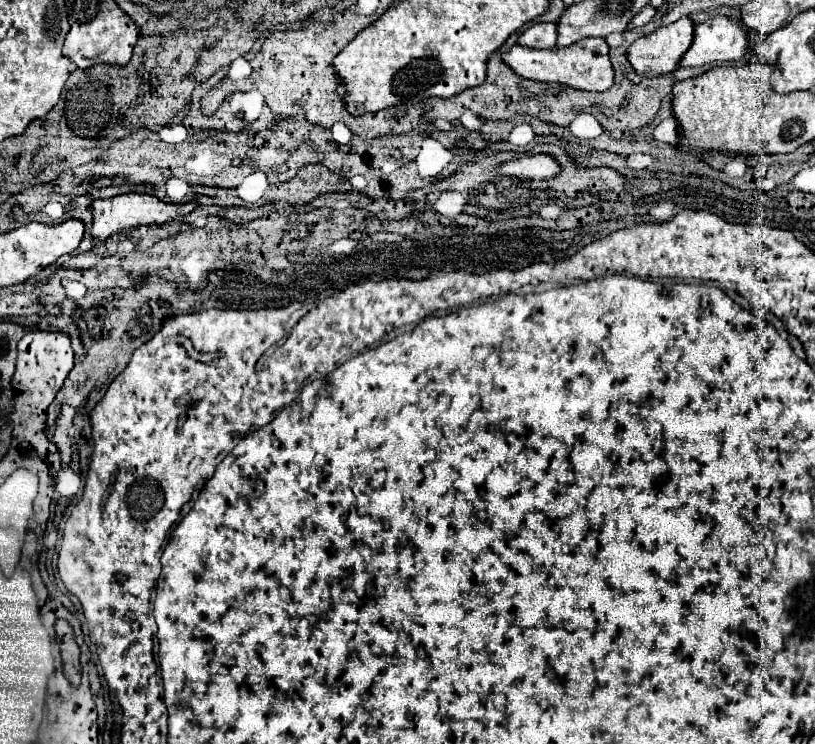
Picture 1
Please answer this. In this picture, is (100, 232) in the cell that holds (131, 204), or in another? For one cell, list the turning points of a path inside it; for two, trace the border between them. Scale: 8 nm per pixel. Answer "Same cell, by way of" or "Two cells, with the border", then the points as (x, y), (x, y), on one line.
Same cell, by way of (115, 219)

